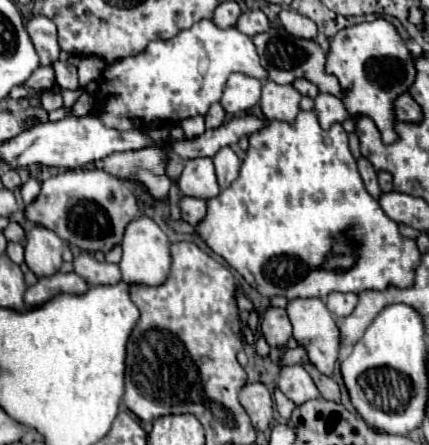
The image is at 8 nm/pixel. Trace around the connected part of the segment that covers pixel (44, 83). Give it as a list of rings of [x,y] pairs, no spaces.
[[[38,67],[32,77],[26,81],[28,87],[32,89],[48,89],[54,85],[54,67]]]

